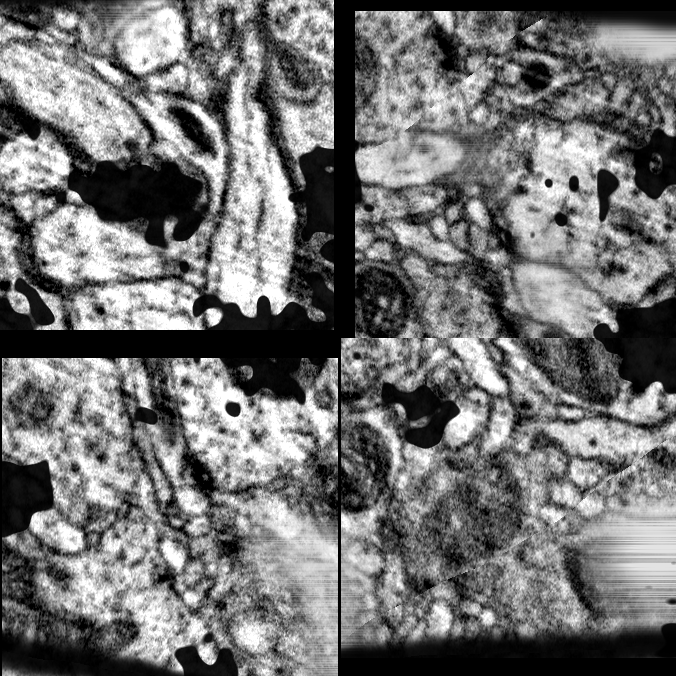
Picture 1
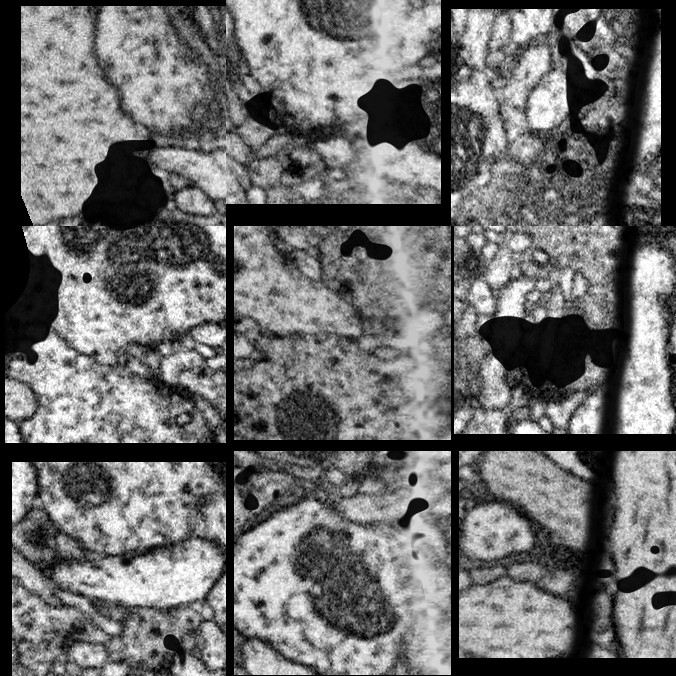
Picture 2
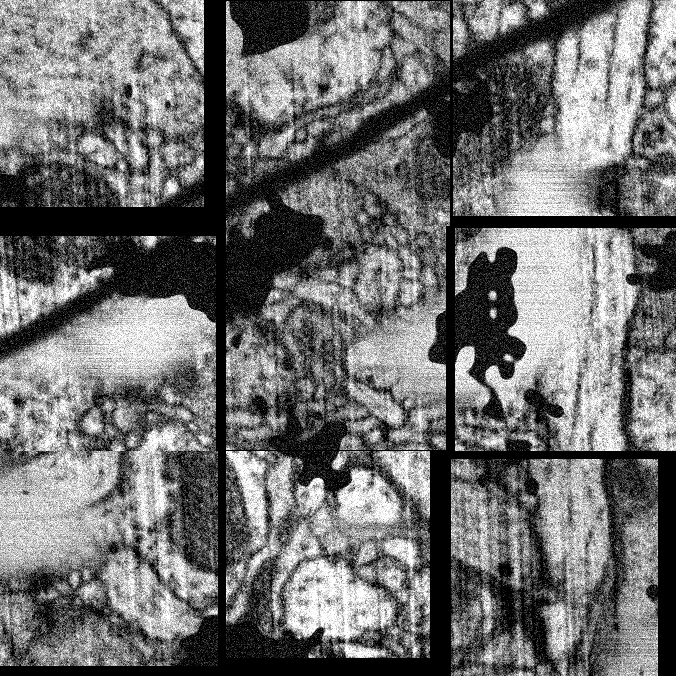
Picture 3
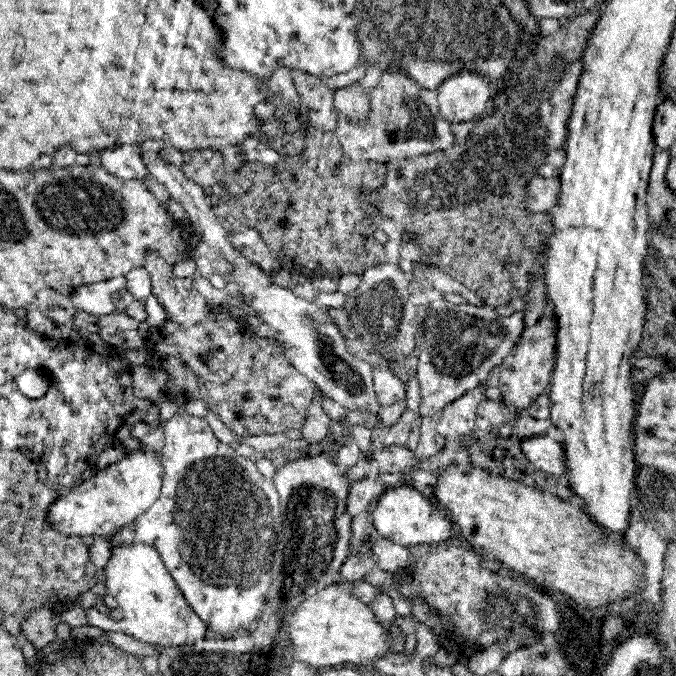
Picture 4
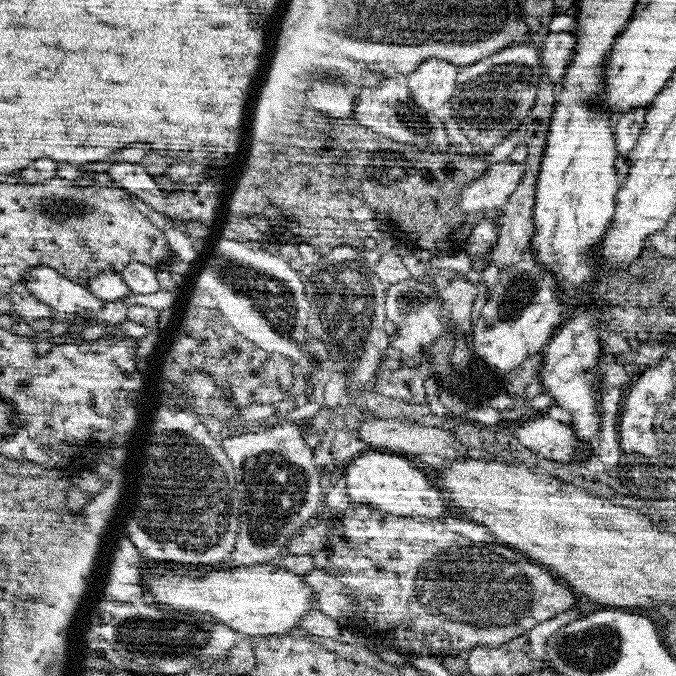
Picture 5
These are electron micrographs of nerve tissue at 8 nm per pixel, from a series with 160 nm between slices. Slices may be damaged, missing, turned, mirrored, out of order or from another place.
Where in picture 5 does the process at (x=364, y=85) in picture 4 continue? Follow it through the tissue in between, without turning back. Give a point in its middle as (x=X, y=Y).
(x=338, y=103)

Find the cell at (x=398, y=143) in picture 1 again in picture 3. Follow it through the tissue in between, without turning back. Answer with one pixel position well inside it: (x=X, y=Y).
(x=66, y=481)

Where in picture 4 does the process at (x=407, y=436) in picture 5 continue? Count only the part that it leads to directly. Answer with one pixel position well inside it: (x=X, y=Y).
(x=392, y=459)

